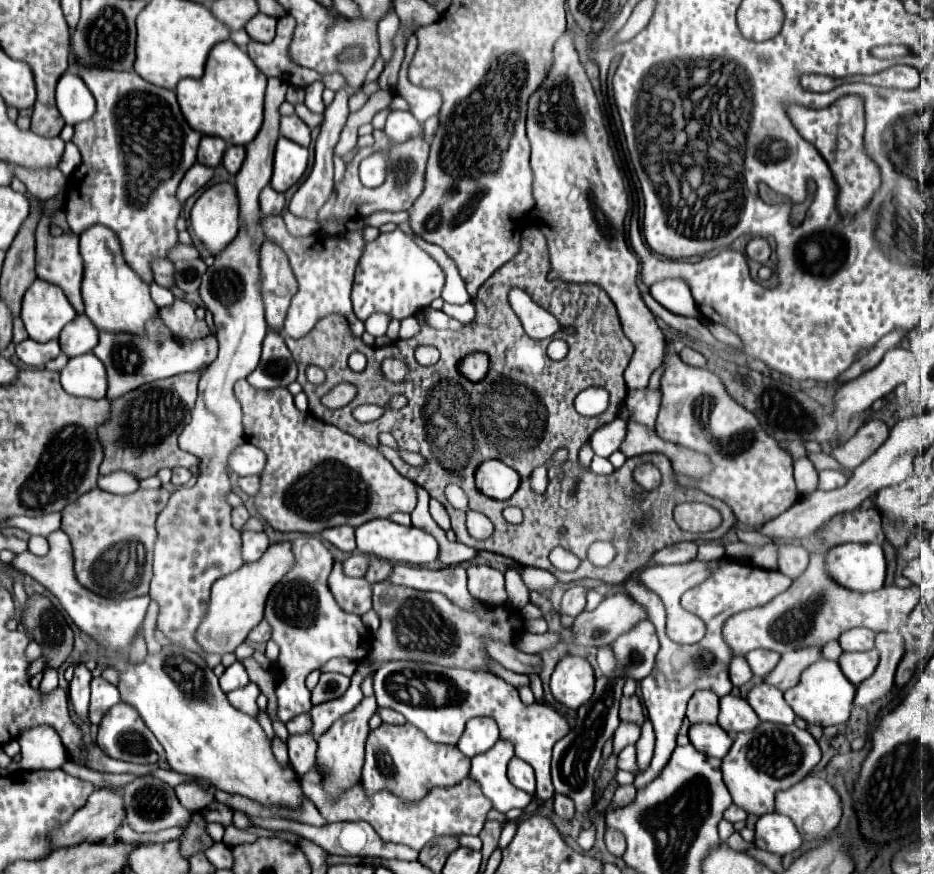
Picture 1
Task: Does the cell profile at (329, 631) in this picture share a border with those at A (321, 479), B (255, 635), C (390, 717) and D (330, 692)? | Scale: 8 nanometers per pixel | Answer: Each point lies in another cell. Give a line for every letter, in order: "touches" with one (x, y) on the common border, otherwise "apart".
A: touches (309, 534)
B: touches (270, 627)
C: apart
D: touches (310, 698)

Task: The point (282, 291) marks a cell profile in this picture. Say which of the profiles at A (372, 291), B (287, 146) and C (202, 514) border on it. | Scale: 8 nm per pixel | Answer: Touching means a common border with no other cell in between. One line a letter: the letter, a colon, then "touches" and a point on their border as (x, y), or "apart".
A: apart
B: apart
C: touches (261, 291)

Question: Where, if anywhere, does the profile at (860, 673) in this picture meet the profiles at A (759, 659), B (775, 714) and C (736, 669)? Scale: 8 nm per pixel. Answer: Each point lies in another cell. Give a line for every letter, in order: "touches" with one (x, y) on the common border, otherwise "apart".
A: apart
B: apart
C: apart

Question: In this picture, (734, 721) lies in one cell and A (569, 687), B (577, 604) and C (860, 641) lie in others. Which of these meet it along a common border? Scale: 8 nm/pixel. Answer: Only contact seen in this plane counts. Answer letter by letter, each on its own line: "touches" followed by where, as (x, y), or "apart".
A: apart
B: apart
C: apart

